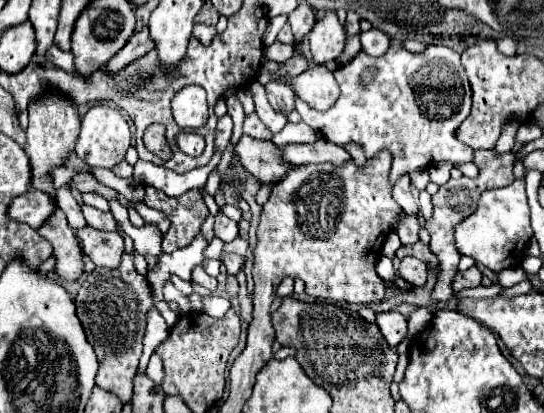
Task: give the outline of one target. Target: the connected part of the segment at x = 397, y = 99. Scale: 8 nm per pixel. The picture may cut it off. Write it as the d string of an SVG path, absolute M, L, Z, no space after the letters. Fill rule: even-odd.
M394 38L384 56L374 58L374 56L368 56L366 52L358 52L358 56L352 62L336 70L336 80L340 84L340 96L330 110L314 112L302 100L296 100L296 111L308 126L312 126L318 134L322 134L332 144L338 144L338 146L346 146L350 142L360 144L364 148L366 158L374 158L380 150L388 150L392 154L389 179L392 187L400 176L410 174L418 168L428 168L438 162L470 162L472 160L474 150L458 142L454 136L456 128L466 120L470 112L470 104L472 104L472 90L464 74L464 68L460 64L458 52L446 46L428 46L424 52L414 54L404 48L402 40ZM364 70L370 70L372 74L372 82L368 86L362 86L360 82L360 76Z

